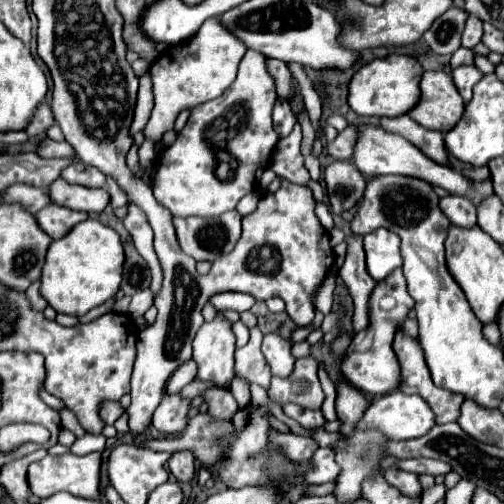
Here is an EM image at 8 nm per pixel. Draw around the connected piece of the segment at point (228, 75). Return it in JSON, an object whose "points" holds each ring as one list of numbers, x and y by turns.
{"points":[[219,16,207,18,199,32,185,44,177,44,165,50,153,64,153,92,155,92,155,108,153,114,143,130,145,142,139,148,139,172,135,178,141,178,145,170,153,164,155,160,155,144,161,140,161,136,173,128,173,122,177,114,185,108,193,108,197,104,203,104,207,100,219,98,235,80,237,76,237,66,247,52,247,46,243,44,241,38,231,34,221,22]]}

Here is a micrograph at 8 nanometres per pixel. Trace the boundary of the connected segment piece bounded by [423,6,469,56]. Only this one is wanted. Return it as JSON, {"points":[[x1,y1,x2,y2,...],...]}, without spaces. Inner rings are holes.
{"points":[[457,6,449,8,443,16,439,16,431,30,425,32,423,40,435,54,453,54,461,46,461,34,465,28,469,14]]}

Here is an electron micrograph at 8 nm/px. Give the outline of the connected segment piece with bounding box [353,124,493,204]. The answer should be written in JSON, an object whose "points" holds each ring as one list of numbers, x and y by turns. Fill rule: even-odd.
{"points":[[371,124,357,126,357,140,353,146,353,162,367,176,405,174,405,176,413,176,413,178,425,178,425,180,429,180,429,184,441,186,455,196,465,196,473,204,481,202,483,198,493,194,493,186,489,180,485,180,481,184,473,184,463,174,455,172,453,168,445,168,441,164,435,164,431,158,425,158,425,154,421,154,421,150,417,150,417,146,413,146,409,140,401,138,399,134,385,132,381,126,371,126]]}

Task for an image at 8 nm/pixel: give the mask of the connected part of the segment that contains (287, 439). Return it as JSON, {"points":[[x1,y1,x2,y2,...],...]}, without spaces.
{"points":[[275,430,271,434,271,444,275,448,283,448,283,454,287,458,295,460,295,462,309,460,315,454,315,450,319,448,317,442,311,436,303,438,303,436,297,436,297,434,281,434,281,432,275,432]]}

